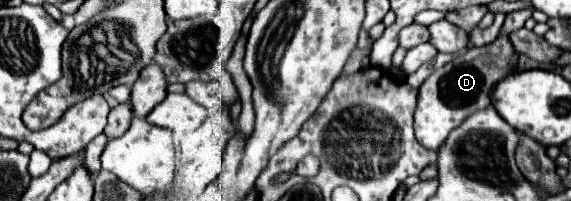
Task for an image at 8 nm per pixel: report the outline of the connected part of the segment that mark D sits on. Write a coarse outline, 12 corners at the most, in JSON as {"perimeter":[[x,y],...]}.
{"perimeter":[[508,37],[432,71],[418,91],[414,131],[438,151],[492,103],[508,69]]}

